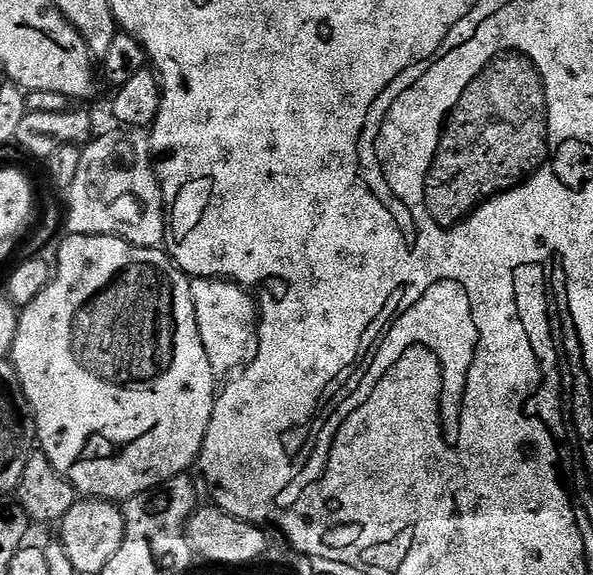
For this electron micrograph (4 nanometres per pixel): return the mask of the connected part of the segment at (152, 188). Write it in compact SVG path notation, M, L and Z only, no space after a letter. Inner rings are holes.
M142 128L113 129L93 137L81 149L74 182L66 191L65 231L69 235L112 235L137 247L161 247L168 233L168 214L154 172L149 133Z

